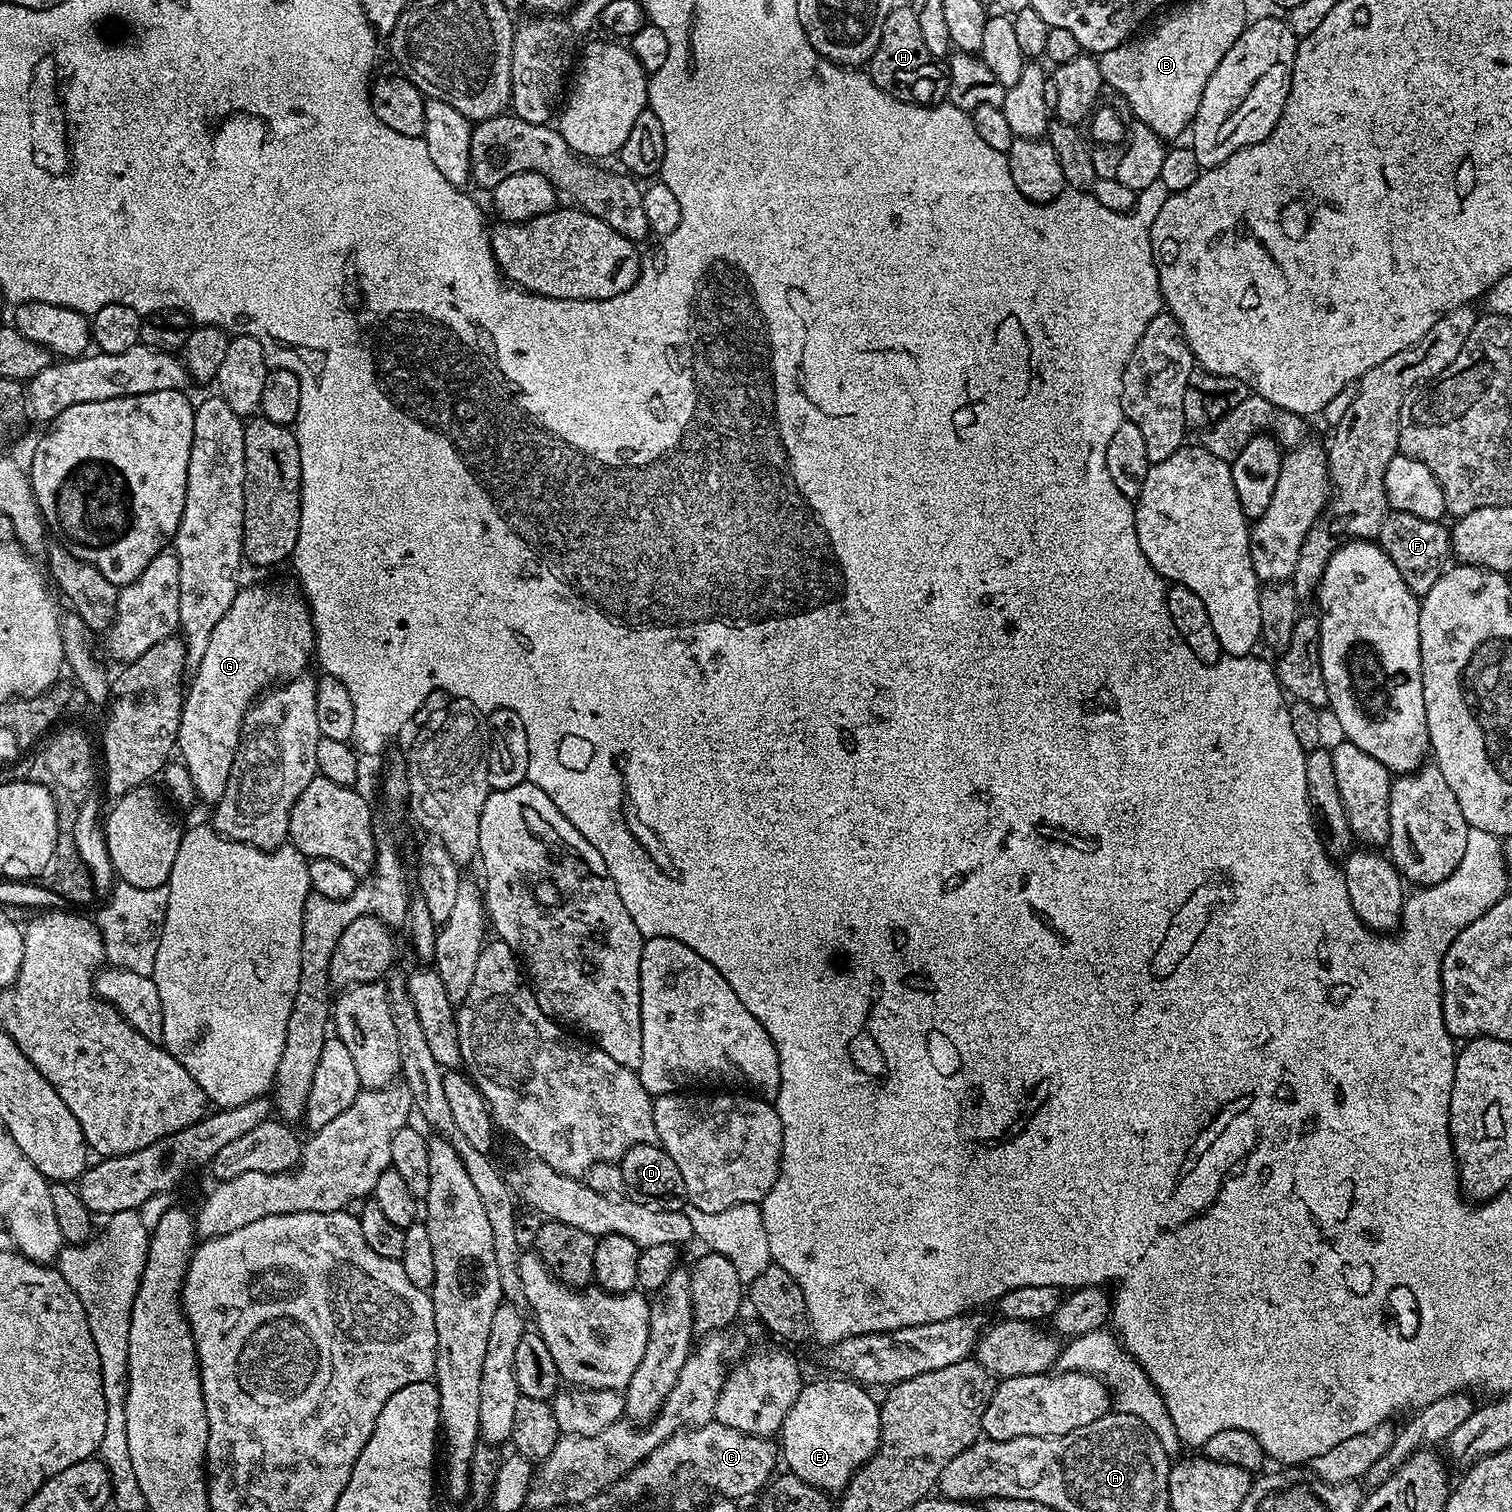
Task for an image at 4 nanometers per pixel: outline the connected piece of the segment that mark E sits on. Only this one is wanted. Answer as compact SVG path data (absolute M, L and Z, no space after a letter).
M832 1379L836 1380L805 1383L778 1433L782 1460L788 1463L787 1471L828 1494L847 1488L854 1473L880 1445L880 1404L877 1397L875 1400L868 1393L871 1391L855 1380Z

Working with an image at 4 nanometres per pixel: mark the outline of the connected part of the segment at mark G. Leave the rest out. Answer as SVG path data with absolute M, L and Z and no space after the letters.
M260 584L241 587L234 602L230 602L230 610L226 610L218 626L214 626L206 654L202 654L202 662L194 670L193 676L196 677L193 680L191 677L187 685L184 708L180 711L180 729L176 735L178 756L180 752L179 759L192 775L197 797L205 800L208 806L215 806L226 790L228 771L240 745L240 731L248 709L265 690L271 689L277 682L287 682L305 675L307 668L304 667L311 660L313 663L316 630L312 626L312 614L307 603L301 593L296 592L288 588L263 588Z

